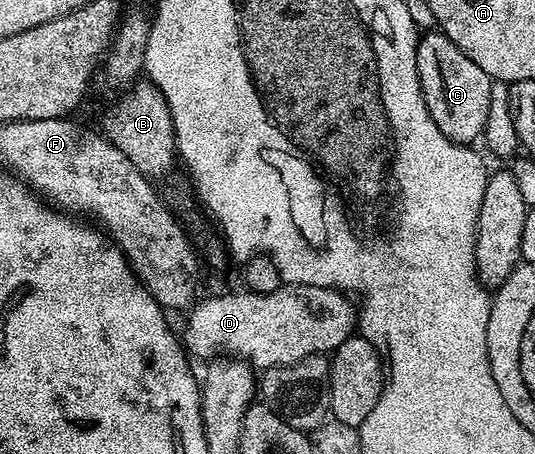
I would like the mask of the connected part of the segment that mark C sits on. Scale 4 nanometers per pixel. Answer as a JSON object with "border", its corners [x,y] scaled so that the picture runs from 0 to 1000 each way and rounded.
{"border":[[[813,64],[787,75],[778,97],[778,159],[781,178],[789,196],[789,214],[811,275],[826,284],[826,293],[850,315],[869,319],[888,317],[888,306],[895,308],[905,293],[905,278],[910,273],[910,251],[916,249],[916,196],[921,174],[841,81],[834,81],[830,70]]]}

